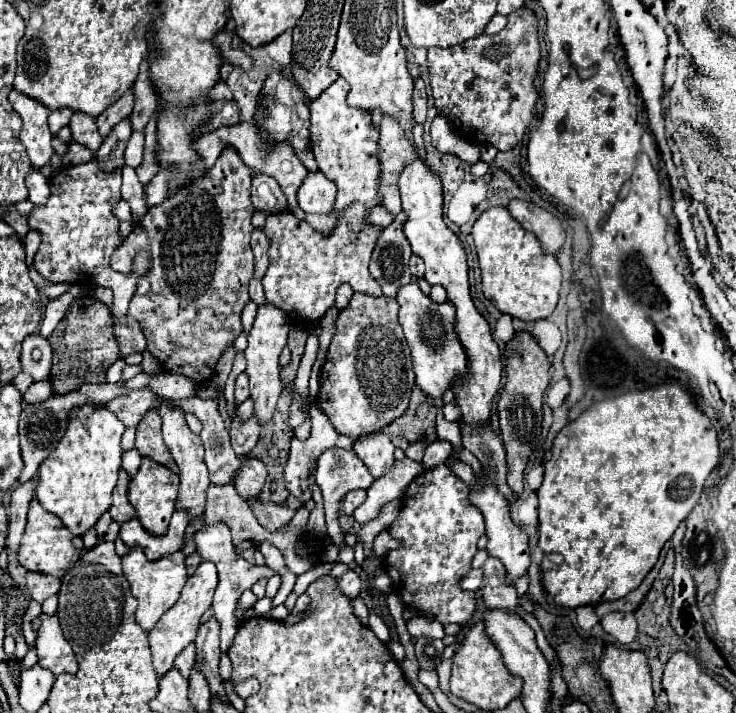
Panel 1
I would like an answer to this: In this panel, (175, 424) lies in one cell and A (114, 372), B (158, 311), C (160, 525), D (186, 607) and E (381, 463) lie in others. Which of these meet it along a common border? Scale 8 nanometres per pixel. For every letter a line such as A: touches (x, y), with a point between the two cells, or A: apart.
A: apart
B: apart
C: touches (177, 491)
D: apart
E: apart

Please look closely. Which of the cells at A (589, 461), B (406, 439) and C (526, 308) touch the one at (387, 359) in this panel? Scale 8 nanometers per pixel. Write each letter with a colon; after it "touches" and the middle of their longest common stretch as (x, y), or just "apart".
A: apart
B: touches (404, 412)
C: apart

